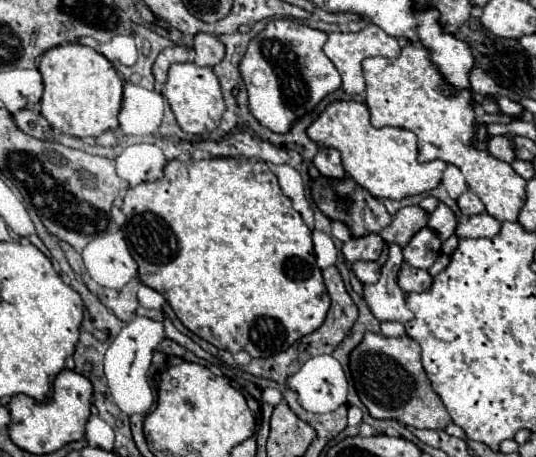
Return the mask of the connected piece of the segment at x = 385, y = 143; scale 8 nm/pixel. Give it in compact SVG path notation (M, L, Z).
M335 101L331 103L317 121L307 129L309 137L321 147L333 147L341 153L343 169L353 177L363 189L379 199L401 201L409 195L419 195L431 191L441 183L445 161L419 163L417 161L417 137L413 131L399 127L375 129L369 123L369 109L365 103L357 101Z

